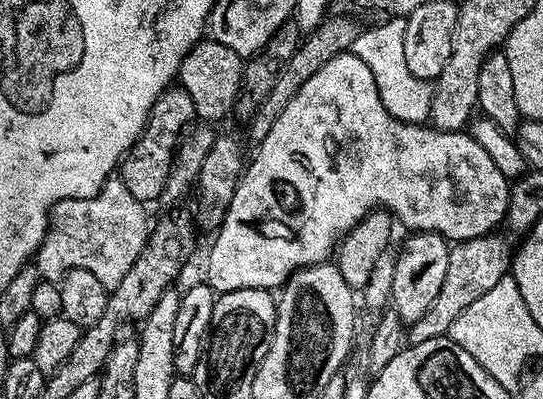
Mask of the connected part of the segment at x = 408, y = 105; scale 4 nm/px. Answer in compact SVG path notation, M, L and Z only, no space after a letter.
M392 18L379 21L378 26L361 29L351 46L351 53L360 57L368 68L372 70L373 79L376 80L378 98L383 101L392 117L408 123L422 124L429 119L433 83L412 75L405 63L403 36L406 31L406 18Z

